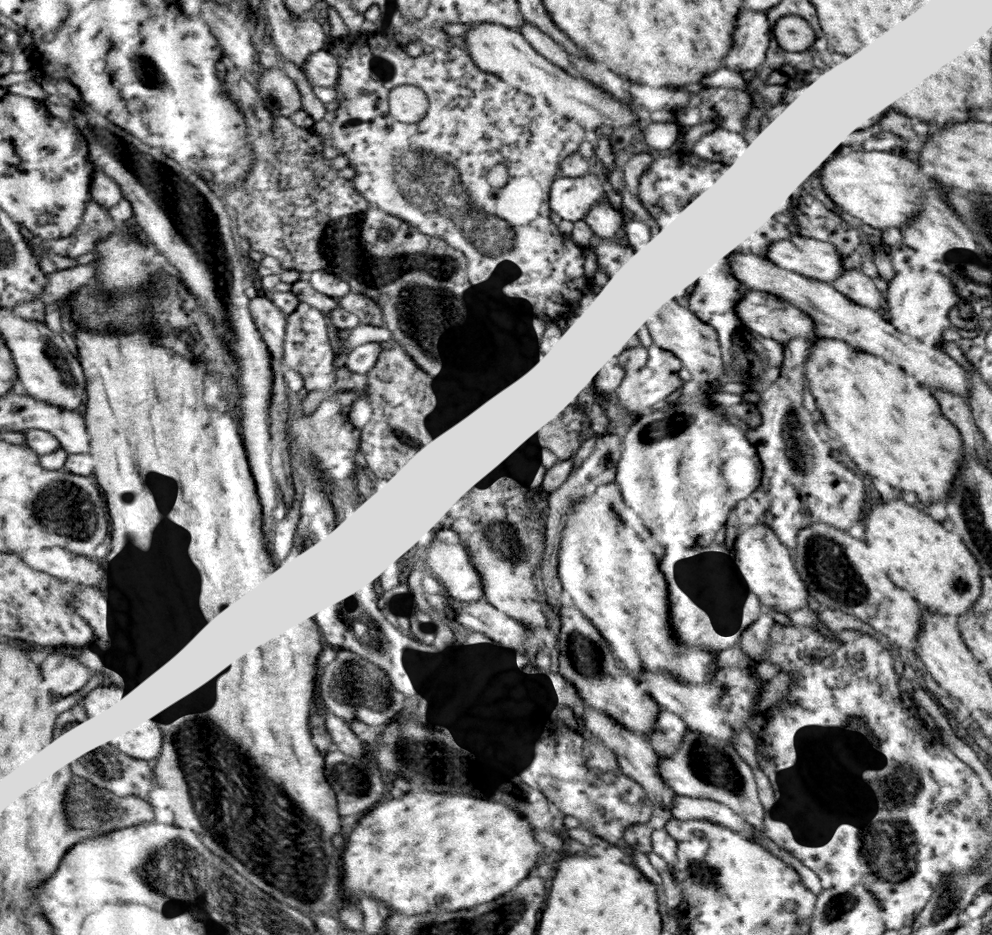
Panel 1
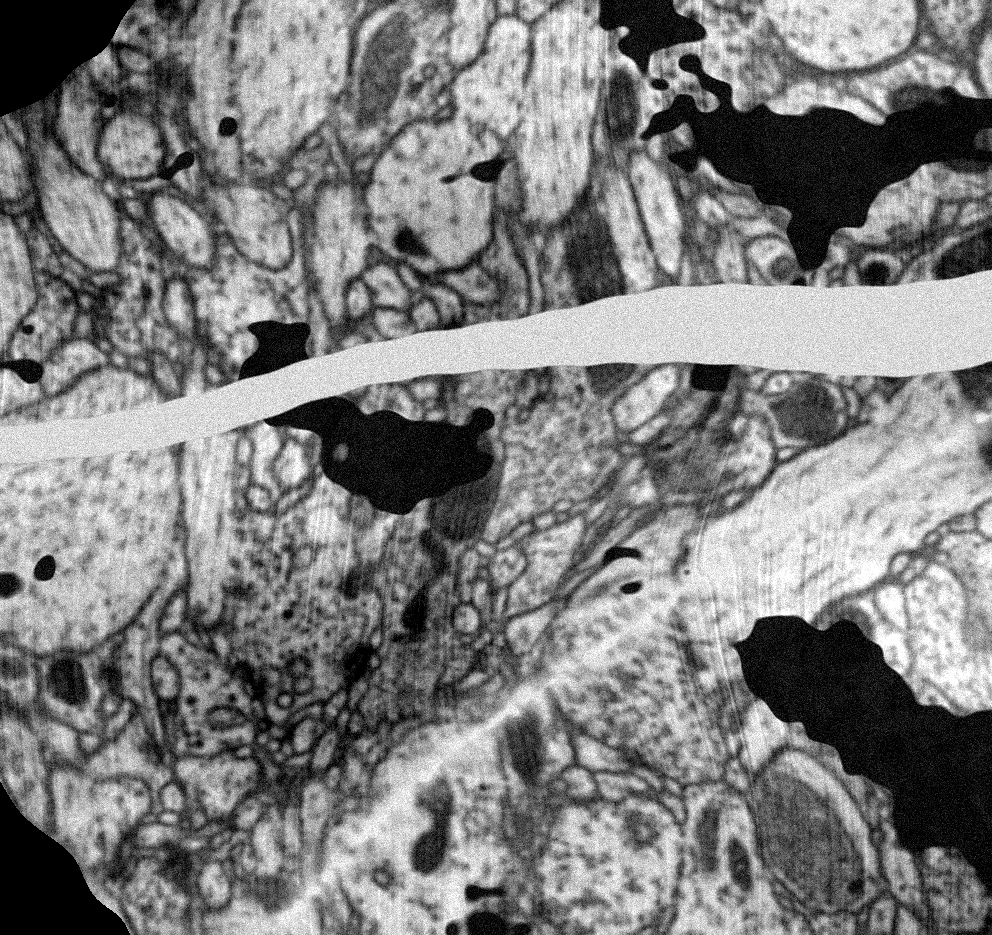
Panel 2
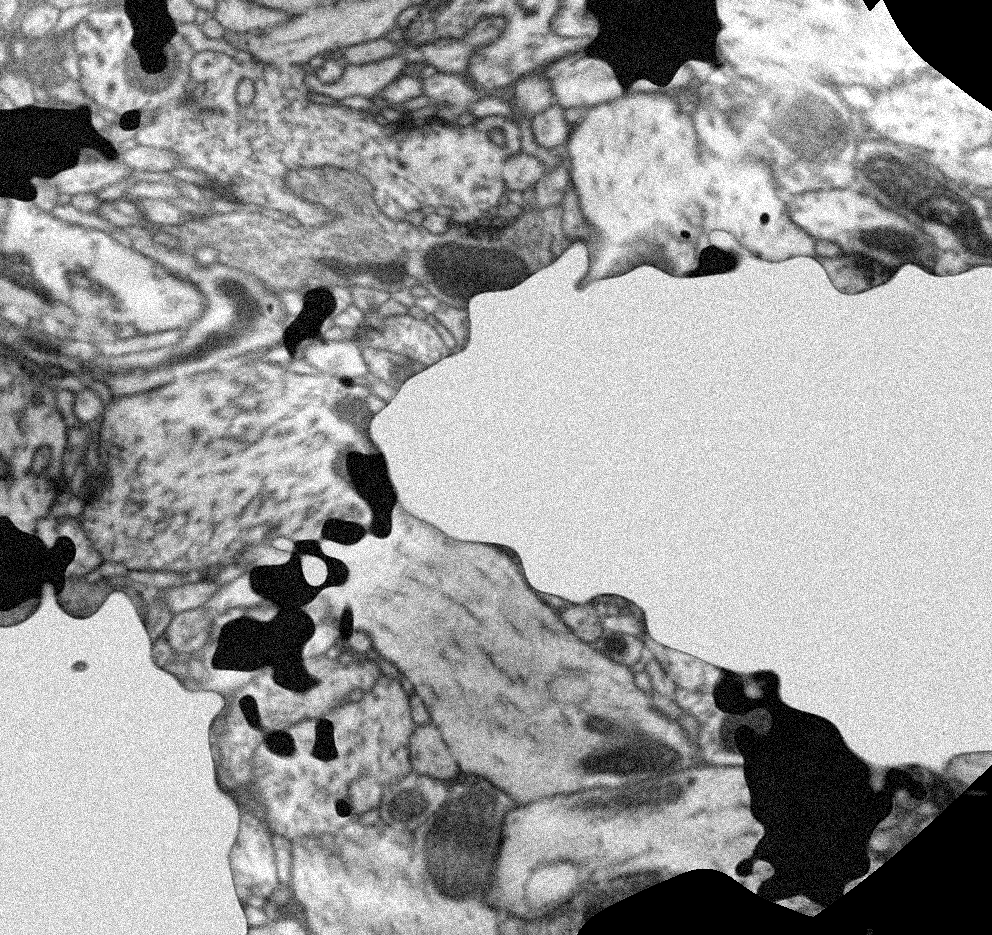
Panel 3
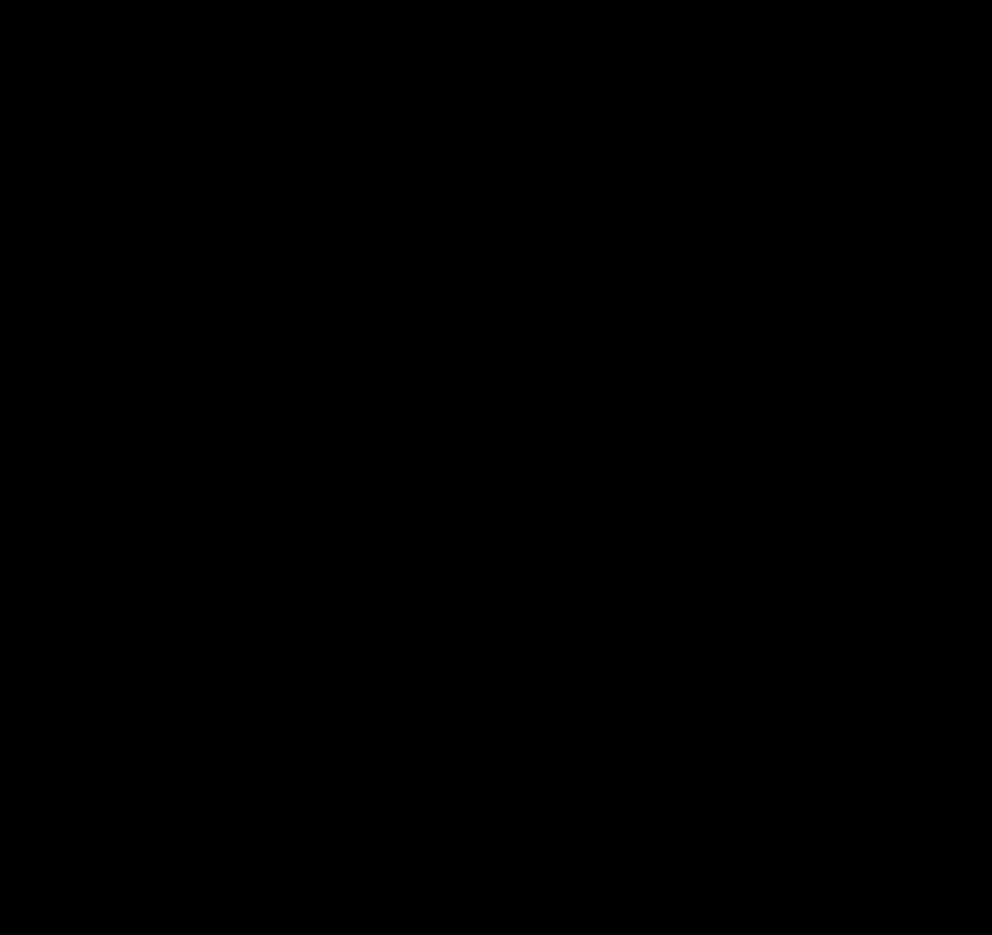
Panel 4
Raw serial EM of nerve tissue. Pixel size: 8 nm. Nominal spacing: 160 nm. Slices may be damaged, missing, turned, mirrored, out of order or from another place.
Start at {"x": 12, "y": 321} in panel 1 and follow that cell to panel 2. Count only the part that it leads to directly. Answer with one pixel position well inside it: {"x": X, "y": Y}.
{"x": 765, "y": 727}

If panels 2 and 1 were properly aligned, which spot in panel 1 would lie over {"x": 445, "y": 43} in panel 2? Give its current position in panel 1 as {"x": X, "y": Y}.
{"x": 793, "y": 555}

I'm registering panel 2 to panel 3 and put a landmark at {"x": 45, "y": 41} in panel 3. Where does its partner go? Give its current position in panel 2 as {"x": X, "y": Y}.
{"x": 192, "y": 794}

